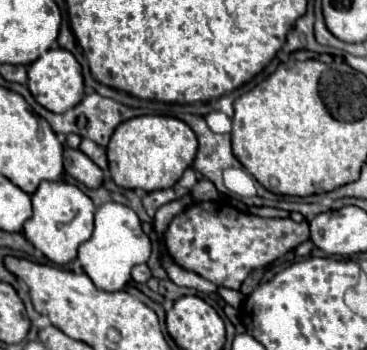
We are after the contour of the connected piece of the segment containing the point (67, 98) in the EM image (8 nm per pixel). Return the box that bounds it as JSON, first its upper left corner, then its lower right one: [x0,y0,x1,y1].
[28,48,84,112]

